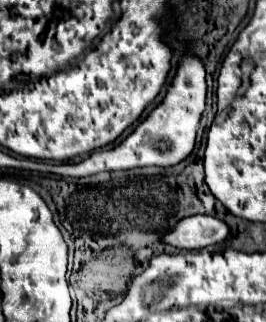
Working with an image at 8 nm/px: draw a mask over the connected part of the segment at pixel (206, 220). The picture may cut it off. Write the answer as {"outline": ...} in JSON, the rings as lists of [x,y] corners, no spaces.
{"outline":[[[194,215],[180,219],[172,231],[162,237],[162,243],[176,249],[204,249],[208,245],[220,243],[228,237],[228,225],[210,215]]]}

